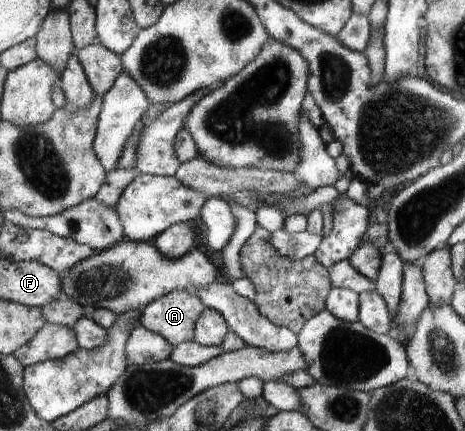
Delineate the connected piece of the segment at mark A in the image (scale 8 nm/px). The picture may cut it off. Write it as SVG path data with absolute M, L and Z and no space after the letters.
M175 290L144 306L140 323L144 328L163 336L174 347L195 340L195 324L206 309L203 301L192 290Z

